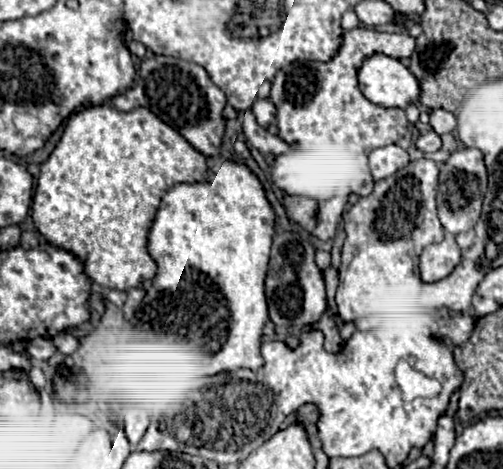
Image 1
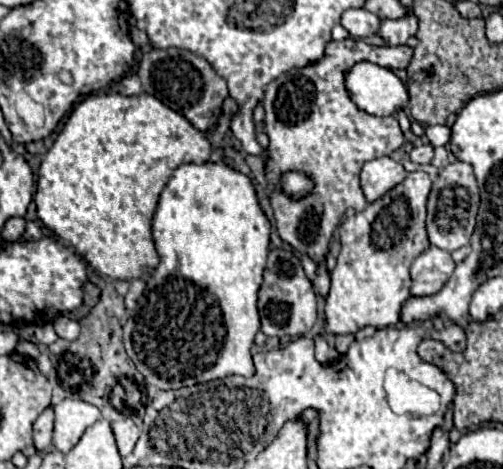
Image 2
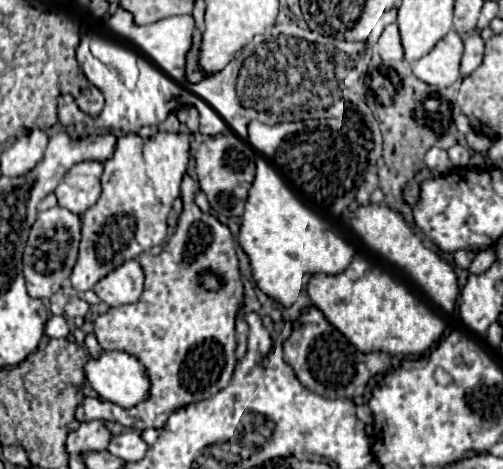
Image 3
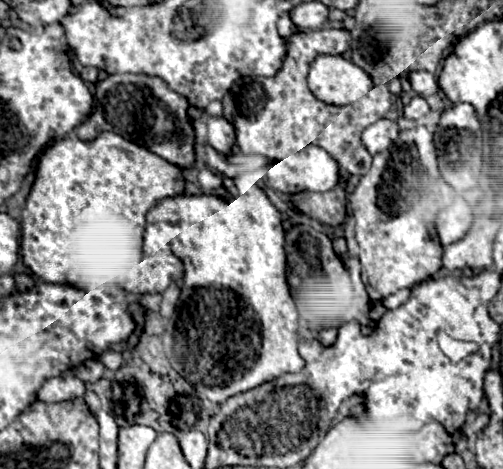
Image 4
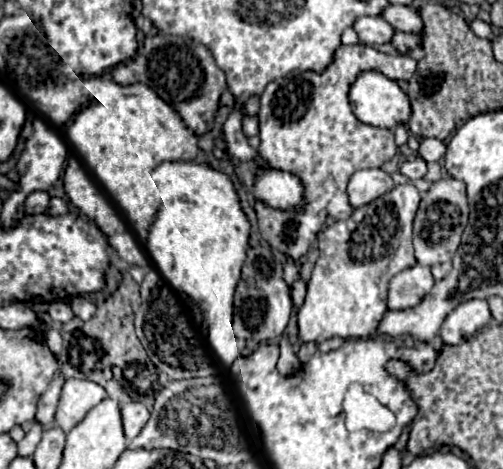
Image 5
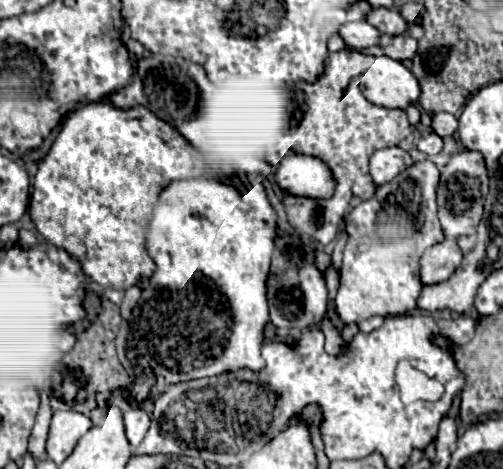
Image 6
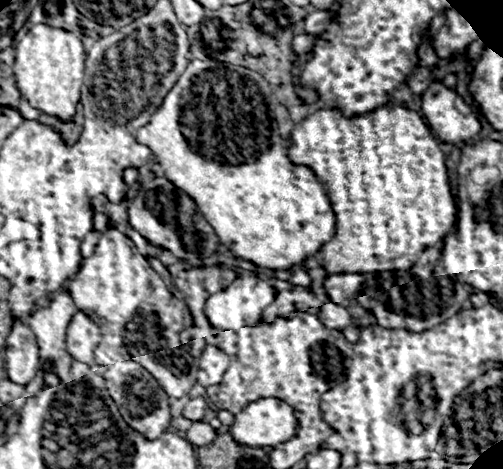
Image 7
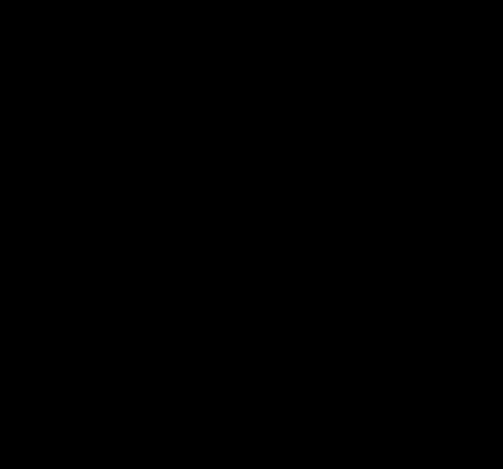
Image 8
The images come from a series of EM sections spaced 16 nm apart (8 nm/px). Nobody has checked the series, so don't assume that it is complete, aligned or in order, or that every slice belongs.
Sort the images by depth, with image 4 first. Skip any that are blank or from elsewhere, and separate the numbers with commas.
4, 7, 1, 6, 5, 2, 3

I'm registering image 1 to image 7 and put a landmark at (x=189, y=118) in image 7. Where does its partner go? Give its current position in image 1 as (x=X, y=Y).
(x=210, y=343)

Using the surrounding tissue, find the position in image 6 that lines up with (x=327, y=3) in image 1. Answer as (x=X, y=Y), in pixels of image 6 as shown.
(x=315, y=26)

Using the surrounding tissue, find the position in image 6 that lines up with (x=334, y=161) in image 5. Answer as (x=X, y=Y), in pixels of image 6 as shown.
(x=352, y=143)

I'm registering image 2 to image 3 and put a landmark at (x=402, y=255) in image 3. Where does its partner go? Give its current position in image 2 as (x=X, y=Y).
(x=90, y=234)

